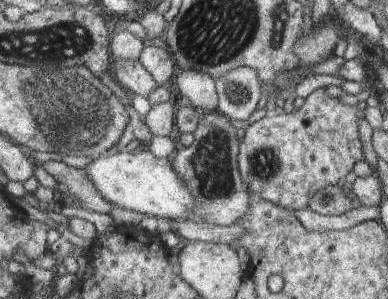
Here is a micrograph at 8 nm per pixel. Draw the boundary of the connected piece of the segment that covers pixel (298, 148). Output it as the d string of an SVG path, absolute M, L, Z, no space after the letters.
M316 90L300 109L289 114L267 114L245 130L238 163L249 192L285 208L303 210L309 208L313 194L342 184L355 164L365 158L359 118L366 118L367 108L343 104L325 92Z

